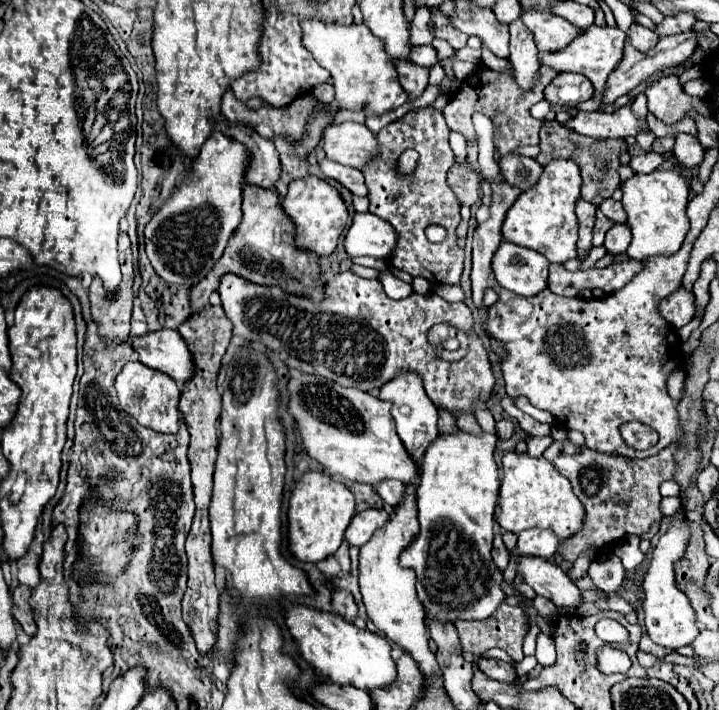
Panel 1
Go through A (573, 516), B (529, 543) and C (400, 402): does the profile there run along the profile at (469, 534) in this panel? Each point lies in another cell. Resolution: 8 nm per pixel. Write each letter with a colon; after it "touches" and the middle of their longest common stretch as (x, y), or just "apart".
A: touches (498, 492)
B: apart
C: touches (427, 447)

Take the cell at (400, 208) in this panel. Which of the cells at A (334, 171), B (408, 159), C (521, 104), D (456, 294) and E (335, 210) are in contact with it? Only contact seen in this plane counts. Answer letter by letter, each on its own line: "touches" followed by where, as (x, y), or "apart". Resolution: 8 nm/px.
A: touches (364, 183)
B: touches (415, 164)
C: touches (445, 121)
D: touches (445, 284)
E: apart

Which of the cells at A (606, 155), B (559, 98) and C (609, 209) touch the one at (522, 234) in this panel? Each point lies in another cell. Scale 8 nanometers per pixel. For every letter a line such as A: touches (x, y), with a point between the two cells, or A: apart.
A: touches (575, 163)
B: apart
C: apart

